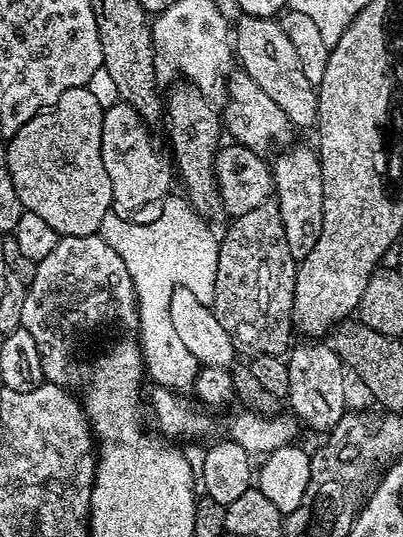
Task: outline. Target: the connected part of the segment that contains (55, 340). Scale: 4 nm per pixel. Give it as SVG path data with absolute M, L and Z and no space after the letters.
M98 233L92 235L59 236L56 248L44 259L36 263L36 275L26 286L24 308L20 311L22 327L32 335L40 353L45 380L51 385L73 386L78 369L74 366L74 344L81 333L98 329L101 325L130 325L138 321L138 296L134 293L132 275L124 267L124 259L108 247L108 243Z

